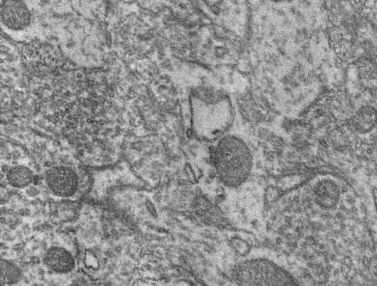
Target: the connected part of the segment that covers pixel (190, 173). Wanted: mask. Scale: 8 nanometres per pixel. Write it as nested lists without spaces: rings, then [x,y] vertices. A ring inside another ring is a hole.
[[[154,47],[147,56],[157,66],[159,76],[165,76],[172,83],[178,97],[178,108],[170,112],[181,116],[181,132],[164,138],[167,150],[166,169],[160,185],[151,188],[157,191],[158,202],[170,200],[170,210],[188,214],[196,205],[197,197],[202,195],[221,212],[228,227],[245,231],[263,227],[267,206],[265,194],[272,178],[266,169],[266,149],[257,135],[257,129],[241,110],[241,100],[250,96],[248,76],[234,66],[210,68],[197,62],[184,61],[175,57],[170,48]]]

